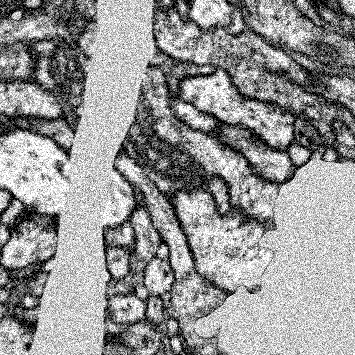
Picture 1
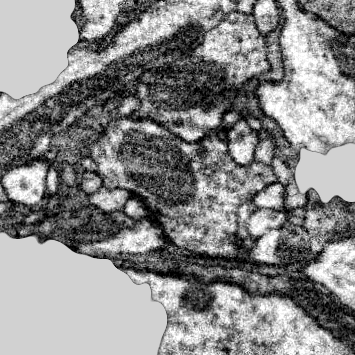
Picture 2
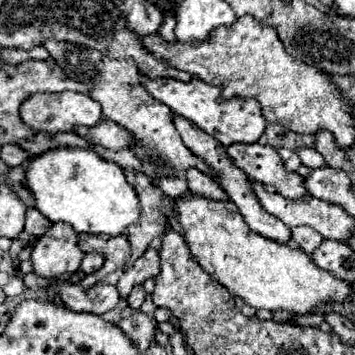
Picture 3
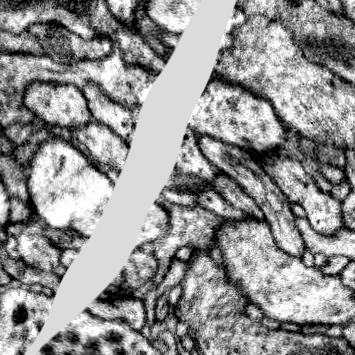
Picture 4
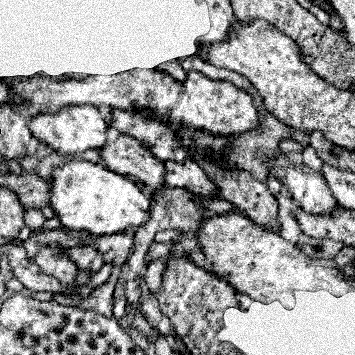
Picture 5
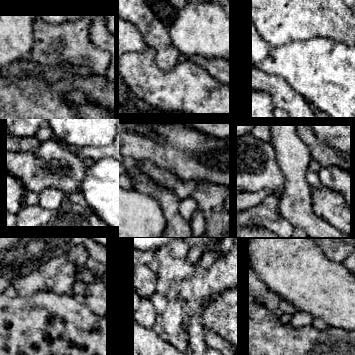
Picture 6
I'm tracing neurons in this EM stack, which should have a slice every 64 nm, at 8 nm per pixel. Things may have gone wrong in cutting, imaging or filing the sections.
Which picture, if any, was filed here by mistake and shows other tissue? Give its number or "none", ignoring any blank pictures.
2

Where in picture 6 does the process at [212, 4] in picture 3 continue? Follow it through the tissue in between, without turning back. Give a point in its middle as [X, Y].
[203, 30]

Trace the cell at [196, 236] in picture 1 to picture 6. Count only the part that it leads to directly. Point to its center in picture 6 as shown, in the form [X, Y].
[293, 265]

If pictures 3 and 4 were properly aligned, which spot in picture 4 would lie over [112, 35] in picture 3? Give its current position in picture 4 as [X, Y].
[90, 16]

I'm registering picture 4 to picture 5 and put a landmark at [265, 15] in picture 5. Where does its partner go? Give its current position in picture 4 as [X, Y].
[272, 11]

